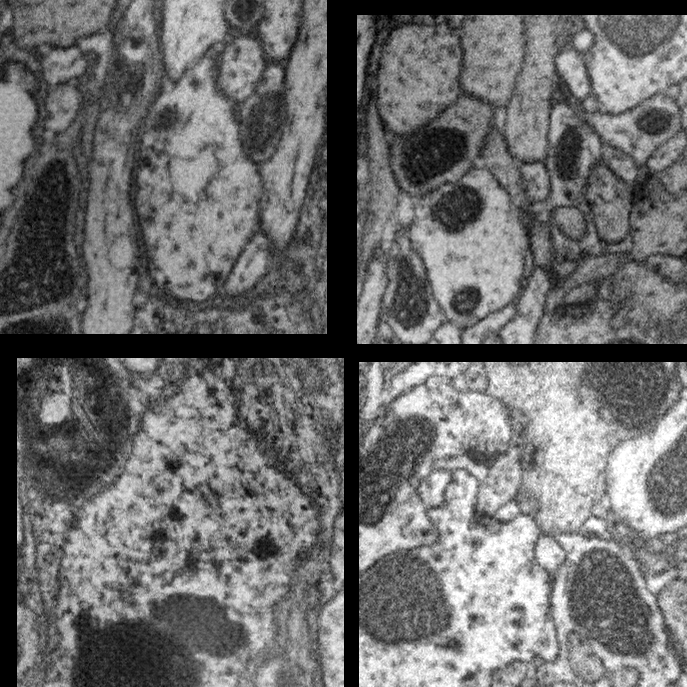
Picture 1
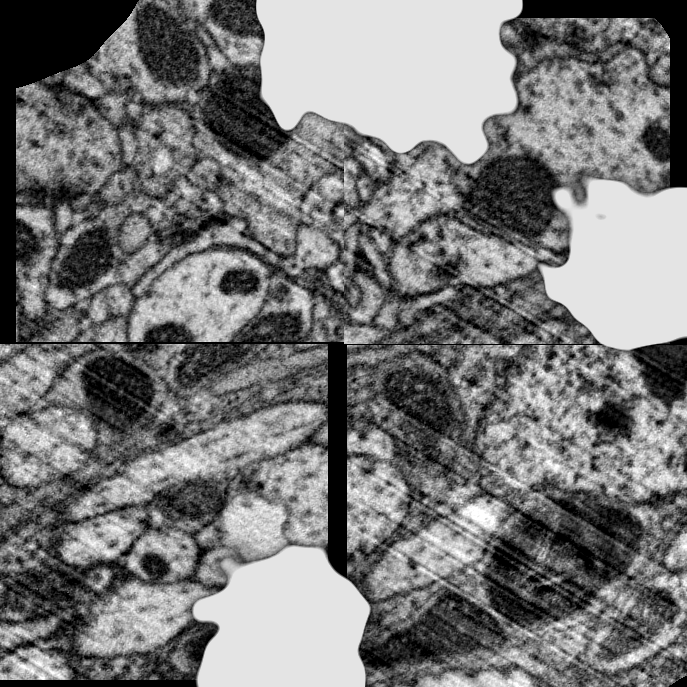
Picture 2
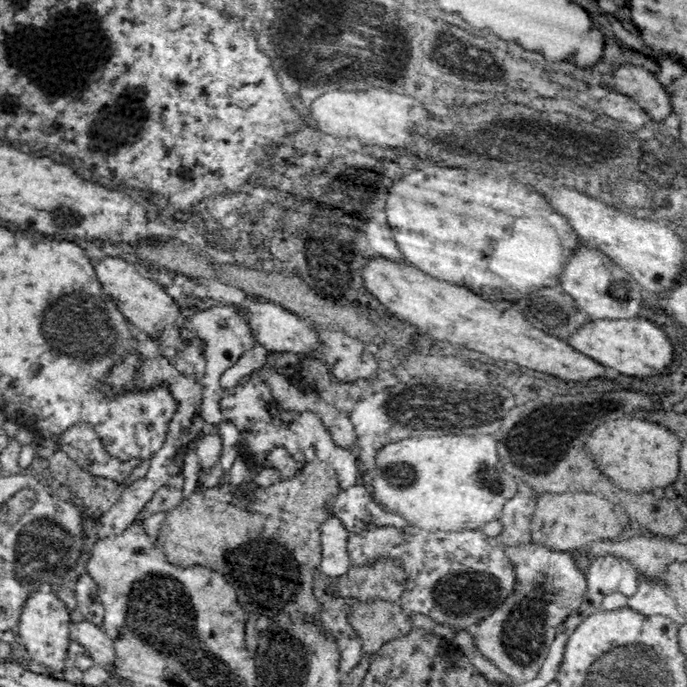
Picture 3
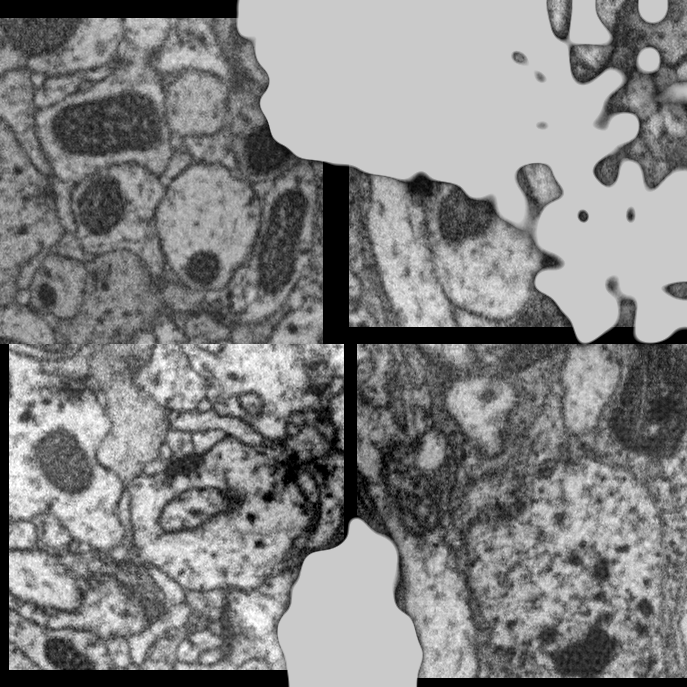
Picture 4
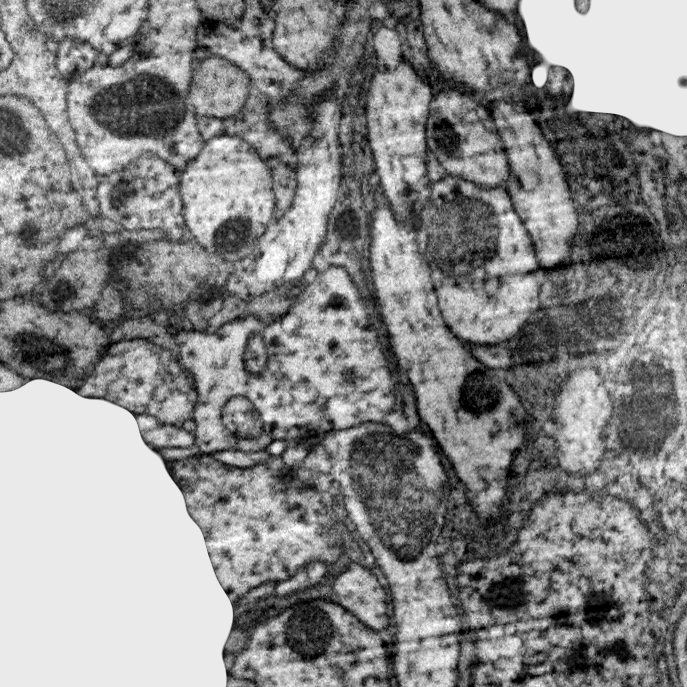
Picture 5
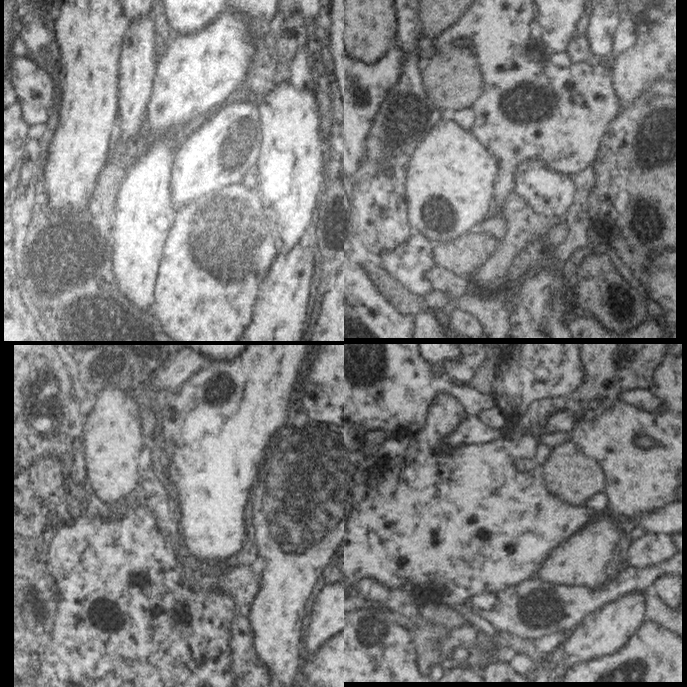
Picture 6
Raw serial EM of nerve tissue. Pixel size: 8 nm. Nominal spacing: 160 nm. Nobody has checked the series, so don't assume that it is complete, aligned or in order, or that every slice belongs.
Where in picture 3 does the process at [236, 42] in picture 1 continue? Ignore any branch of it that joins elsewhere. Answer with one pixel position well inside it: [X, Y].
[604, 292]

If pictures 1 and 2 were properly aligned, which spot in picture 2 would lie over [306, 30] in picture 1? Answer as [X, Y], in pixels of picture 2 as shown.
[82, 516]

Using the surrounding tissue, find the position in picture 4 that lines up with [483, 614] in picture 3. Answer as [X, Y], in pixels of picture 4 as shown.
[83, 172]

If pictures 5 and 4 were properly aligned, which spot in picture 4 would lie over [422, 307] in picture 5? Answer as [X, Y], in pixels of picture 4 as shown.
[427, 290]

